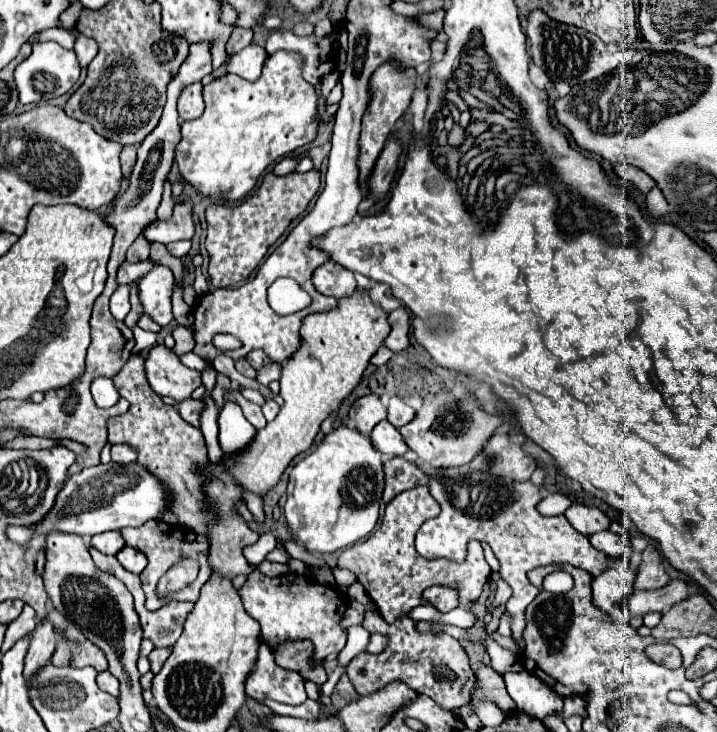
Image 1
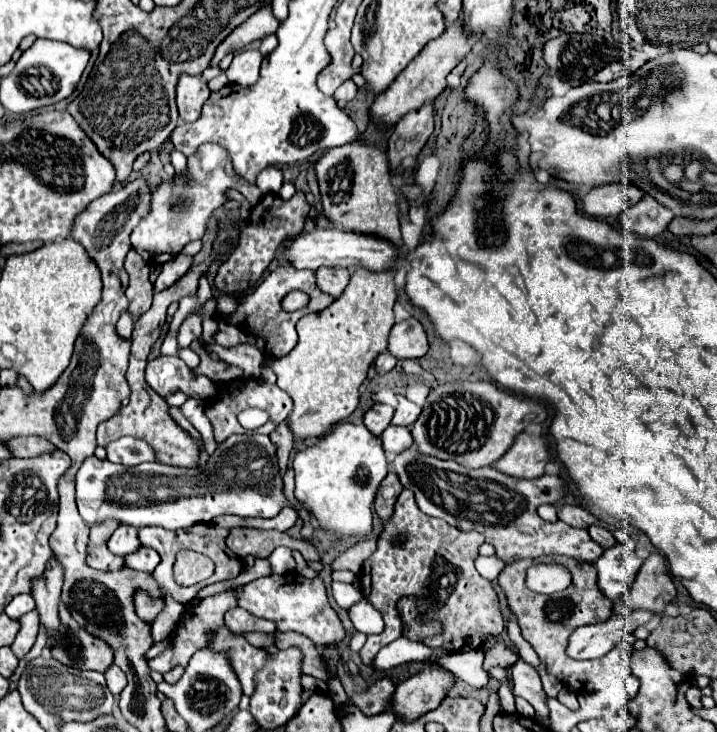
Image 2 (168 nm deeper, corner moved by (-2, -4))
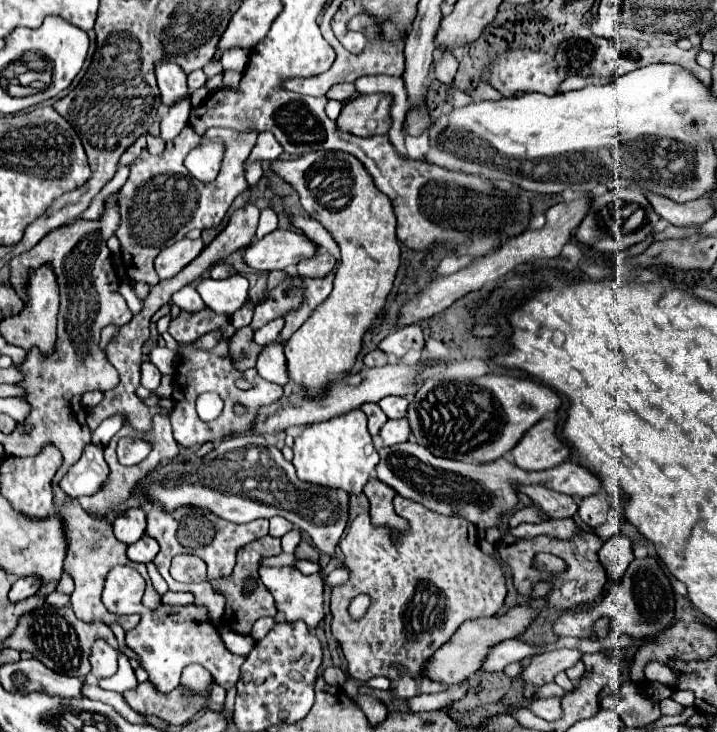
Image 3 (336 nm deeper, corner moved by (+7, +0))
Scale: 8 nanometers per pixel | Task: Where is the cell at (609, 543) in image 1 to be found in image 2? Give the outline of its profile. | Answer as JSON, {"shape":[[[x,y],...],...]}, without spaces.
{"shape":[[[590,525],[588,533],[592,535],[592,539],[596,539],[596,543],[600,543],[606,549],[612,547],[612,545],[616,545],[616,539],[612,537],[612,533],[608,533],[608,529],[604,529],[600,525]]]}

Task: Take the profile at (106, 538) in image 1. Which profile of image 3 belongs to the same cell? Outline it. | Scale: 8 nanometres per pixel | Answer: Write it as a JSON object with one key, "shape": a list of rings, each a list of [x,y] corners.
{"shape":[[[131,509],[121,513],[115,521],[113,521],[113,535],[125,543],[131,545],[135,543],[145,531],[145,511],[143,509]]]}

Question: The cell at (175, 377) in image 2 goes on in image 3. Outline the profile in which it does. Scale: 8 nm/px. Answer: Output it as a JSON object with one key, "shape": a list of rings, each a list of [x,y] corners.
{"shape":[[[145,361],[141,365],[141,385],[145,389],[155,391],[159,387],[159,383],[161,383],[161,371],[151,361]]]}

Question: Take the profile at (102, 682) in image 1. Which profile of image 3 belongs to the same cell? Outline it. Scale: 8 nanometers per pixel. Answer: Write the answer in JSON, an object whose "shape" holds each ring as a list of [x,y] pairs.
{"shape":[[[97,641],[91,651],[91,675],[95,679],[105,679],[117,673],[117,651],[105,641]]]}

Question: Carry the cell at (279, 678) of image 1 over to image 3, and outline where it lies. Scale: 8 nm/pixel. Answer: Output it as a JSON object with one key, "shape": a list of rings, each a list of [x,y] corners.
{"shape":[[[161,605],[157,609],[143,609],[141,623],[127,631],[127,647],[139,655],[141,667],[149,673],[149,681],[157,685],[161,693],[167,693],[179,685],[179,677],[185,665],[199,663],[215,677],[215,683],[231,689],[239,681],[239,669],[245,663],[245,657],[231,653],[219,631],[209,619],[209,611],[203,605],[185,605],[169,607]]]}

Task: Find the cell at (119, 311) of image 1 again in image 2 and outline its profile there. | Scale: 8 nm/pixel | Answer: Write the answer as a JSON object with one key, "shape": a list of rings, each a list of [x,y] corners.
{"shape":[[[124,313],[124,315],[120,317],[120,321],[116,323],[116,333],[118,333],[122,339],[130,339],[132,329],[134,329],[134,319],[130,317],[130,313]]]}

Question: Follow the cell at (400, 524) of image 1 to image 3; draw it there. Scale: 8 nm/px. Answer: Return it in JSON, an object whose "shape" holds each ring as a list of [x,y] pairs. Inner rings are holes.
{"shape":[[[395,495],[393,505],[397,515],[405,517],[411,525],[407,535],[393,537],[387,527],[371,527],[368,513],[358,515],[347,525],[339,547],[345,555],[345,563],[351,569],[351,579],[343,587],[335,587],[331,593],[331,631],[341,643],[343,655],[349,663],[349,675],[361,681],[385,675],[393,681],[391,685],[395,697],[409,699],[421,693],[439,693],[447,689],[447,685],[433,683],[419,675],[423,663],[451,639],[461,623],[479,617],[493,617],[503,605],[507,589],[499,561],[481,553],[477,545],[477,529],[469,521],[461,517],[437,515],[401,495]],[[355,593],[367,593],[373,601],[365,617],[359,621],[349,619],[347,615],[347,603]]]}

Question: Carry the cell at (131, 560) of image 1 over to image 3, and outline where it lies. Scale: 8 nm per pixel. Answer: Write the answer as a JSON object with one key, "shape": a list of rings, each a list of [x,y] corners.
{"shape":[[[143,535],[139,541],[135,541],[133,545],[127,547],[127,557],[131,561],[139,561],[139,563],[149,563],[155,559],[159,551],[159,545],[155,539],[151,539],[149,535]]]}

